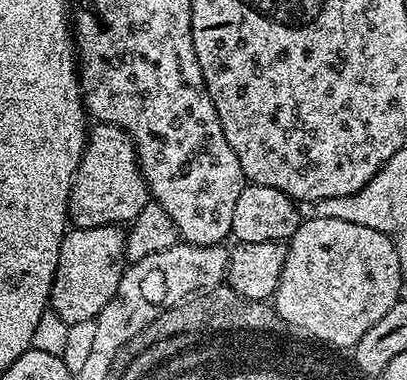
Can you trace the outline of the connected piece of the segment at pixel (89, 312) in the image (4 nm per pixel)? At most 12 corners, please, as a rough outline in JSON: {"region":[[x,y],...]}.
{"region":[[118,224],[72,227],[50,311],[94,320],[125,269]]}

